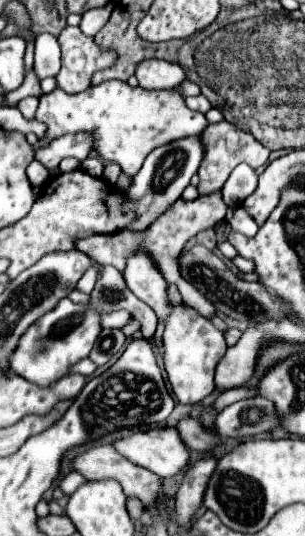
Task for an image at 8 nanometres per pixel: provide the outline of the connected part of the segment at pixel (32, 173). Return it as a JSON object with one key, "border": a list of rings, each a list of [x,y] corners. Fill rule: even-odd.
{"border":[[[34,160],[34,162],[28,166],[28,180],[30,180],[32,186],[42,186],[48,178],[50,178],[50,172],[48,172],[38,160]]]}

